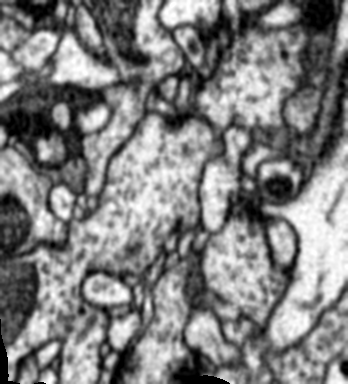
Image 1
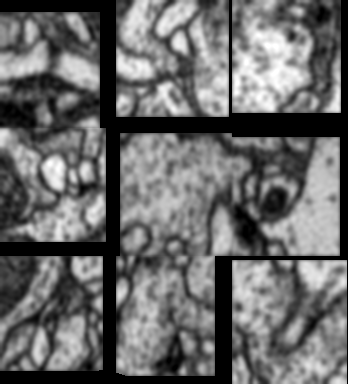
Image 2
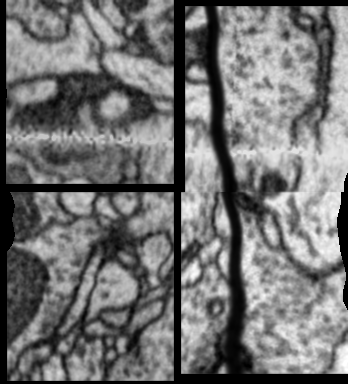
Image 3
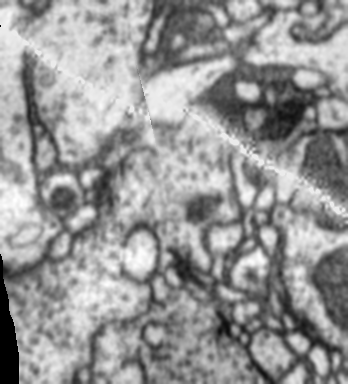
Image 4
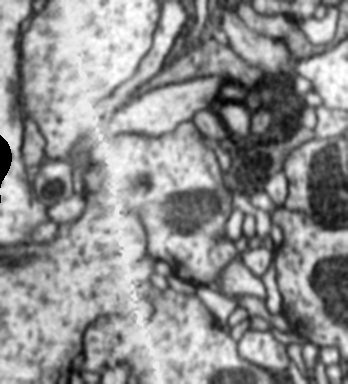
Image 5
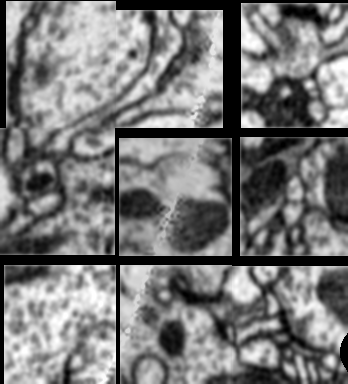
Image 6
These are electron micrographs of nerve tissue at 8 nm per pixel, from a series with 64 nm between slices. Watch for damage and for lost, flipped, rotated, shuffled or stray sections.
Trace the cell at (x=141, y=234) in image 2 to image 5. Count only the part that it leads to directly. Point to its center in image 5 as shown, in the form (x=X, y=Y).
(x=234, y=229)

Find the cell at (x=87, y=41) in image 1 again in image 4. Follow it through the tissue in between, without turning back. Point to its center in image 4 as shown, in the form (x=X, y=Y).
(x=244, y=5)

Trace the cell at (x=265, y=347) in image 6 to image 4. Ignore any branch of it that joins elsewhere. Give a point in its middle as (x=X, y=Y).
(x=268, y=350)

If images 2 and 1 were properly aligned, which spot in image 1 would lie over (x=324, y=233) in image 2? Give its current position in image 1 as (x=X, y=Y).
(x=336, y=221)

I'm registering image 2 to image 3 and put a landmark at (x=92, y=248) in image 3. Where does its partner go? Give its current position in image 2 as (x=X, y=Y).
(x=70, y=224)

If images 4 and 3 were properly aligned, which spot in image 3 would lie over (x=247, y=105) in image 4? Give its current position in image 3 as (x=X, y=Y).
(x=122, y=123)

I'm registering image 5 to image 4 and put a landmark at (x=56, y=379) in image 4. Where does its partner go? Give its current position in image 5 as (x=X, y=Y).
(x=50, y=369)

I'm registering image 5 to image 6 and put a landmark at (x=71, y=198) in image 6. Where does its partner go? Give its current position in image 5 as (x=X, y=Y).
(x=84, y=204)

